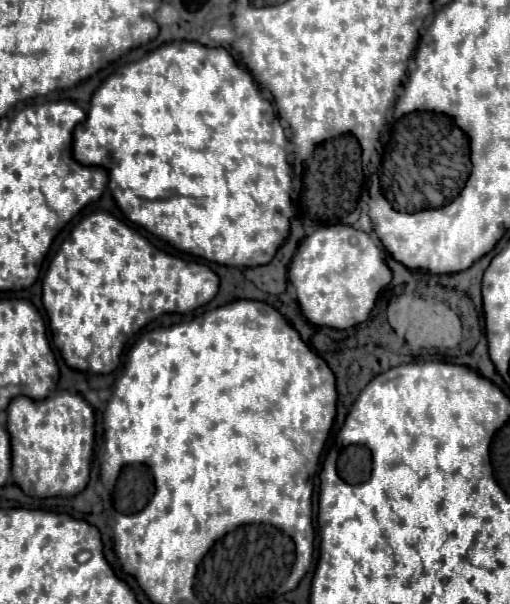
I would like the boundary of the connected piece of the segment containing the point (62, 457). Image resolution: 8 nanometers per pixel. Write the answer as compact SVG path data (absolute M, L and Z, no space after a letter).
M63 391L43 401L15 397L7 407L7 431L11 435L13 477L27 495L69 497L85 489L95 443L95 413L81 395Z

